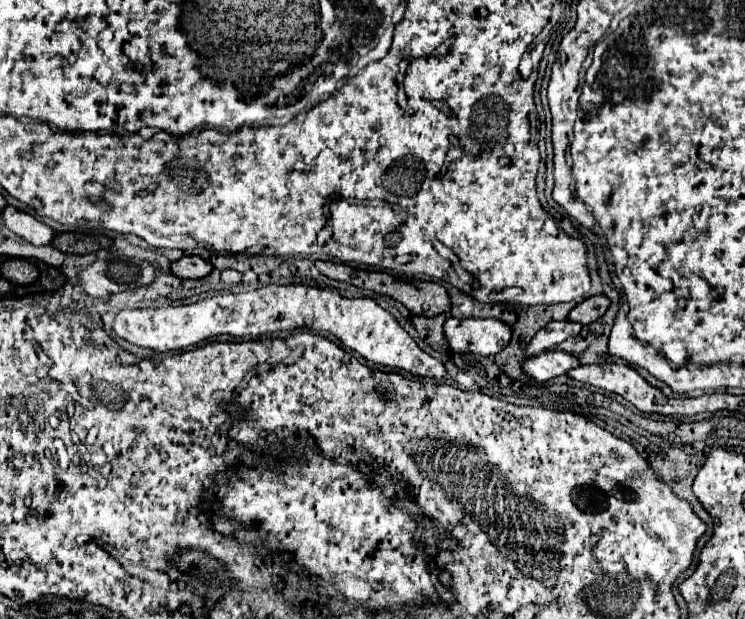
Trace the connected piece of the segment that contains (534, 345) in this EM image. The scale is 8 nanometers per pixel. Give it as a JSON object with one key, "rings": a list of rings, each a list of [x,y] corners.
{"rings":[[[561,320],[561,322],[549,322],[543,330],[539,330],[539,334],[535,334],[535,338],[527,344],[525,354],[527,356],[537,356],[553,346],[559,346],[563,340],[567,340],[569,336],[579,334],[583,326],[577,322],[569,322],[569,320]]]}

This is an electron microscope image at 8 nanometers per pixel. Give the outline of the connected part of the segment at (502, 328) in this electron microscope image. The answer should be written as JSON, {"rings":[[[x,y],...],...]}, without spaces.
{"rings":[[[447,318],[445,338],[453,354],[475,354],[493,358],[499,350],[503,350],[509,344],[511,328],[495,318]]]}

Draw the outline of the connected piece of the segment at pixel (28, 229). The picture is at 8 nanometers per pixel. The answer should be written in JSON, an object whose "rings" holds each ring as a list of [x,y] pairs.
{"rings":[[[7,206],[1,216],[3,216],[3,220],[5,220],[5,224],[7,224],[7,228],[11,232],[19,234],[23,240],[27,240],[27,242],[31,242],[35,246],[39,246],[39,244],[47,246],[55,238],[55,230],[51,230],[41,220],[37,220],[31,214],[21,212],[21,210],[13,208],[13,206]]]}

